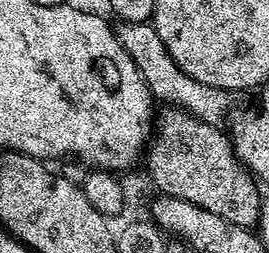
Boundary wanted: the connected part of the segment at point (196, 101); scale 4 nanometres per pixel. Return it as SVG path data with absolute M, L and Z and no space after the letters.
M121 22L116 25L115 31L123 50L127 50L127 54L131 54L139 74L145 79L149 91L153 93L154 101L164 102L174 108L184 108L195 118L208 124L221 126L226 123L227 117L230 115L229 107L232 106L234 97L230 93L224 92L222 88L212 88L203 82L195 82L195 78L191 78L191 74L183 74L183 70L179 70L175 58L171 58L171 54L167 54L167 46L163 46L163 38L159 38L152 23L131 22L126 24Z

